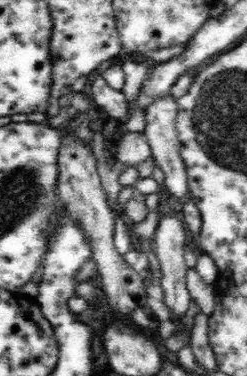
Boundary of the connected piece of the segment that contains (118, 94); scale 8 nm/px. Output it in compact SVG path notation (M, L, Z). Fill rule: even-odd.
M101 72L99 74L93 73L91 77L93 78L91 80L91 94L93 94L97 109L108 114L111 118L124 121L127 118L127 113L125 113L127 99L122 91L109 86Z

